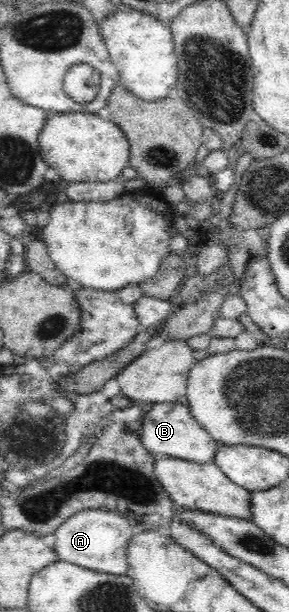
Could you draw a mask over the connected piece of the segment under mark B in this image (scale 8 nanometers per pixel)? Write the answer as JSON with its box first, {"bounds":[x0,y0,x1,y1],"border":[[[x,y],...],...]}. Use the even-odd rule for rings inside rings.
{"bounds":[139,402,219,463],"border":[[[177,402],[153,404],[142,416],[139,437],[144,448],[158,457],[164,455],[198,463],[212,461],[219,445],[191,415],[190,408]]]}

